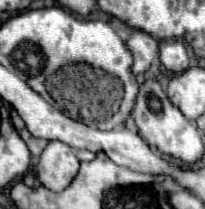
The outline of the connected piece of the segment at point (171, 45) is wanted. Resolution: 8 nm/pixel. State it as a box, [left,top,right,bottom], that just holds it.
[159,40,189,74]

